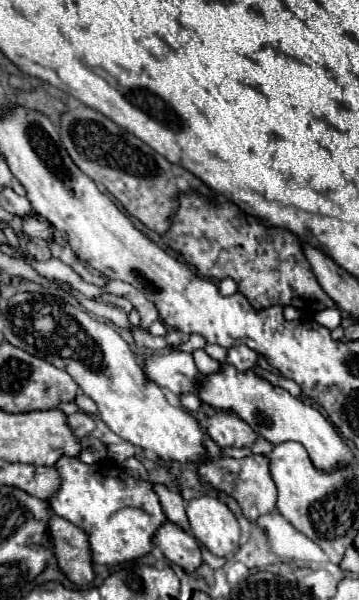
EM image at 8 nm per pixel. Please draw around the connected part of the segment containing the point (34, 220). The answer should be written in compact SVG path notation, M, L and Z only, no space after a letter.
M29 214L23 218L23 232L29 236L29 238L43 238L43 240L49 240L51 234L53 234L53 228L51 224L41 218L39 214Z

